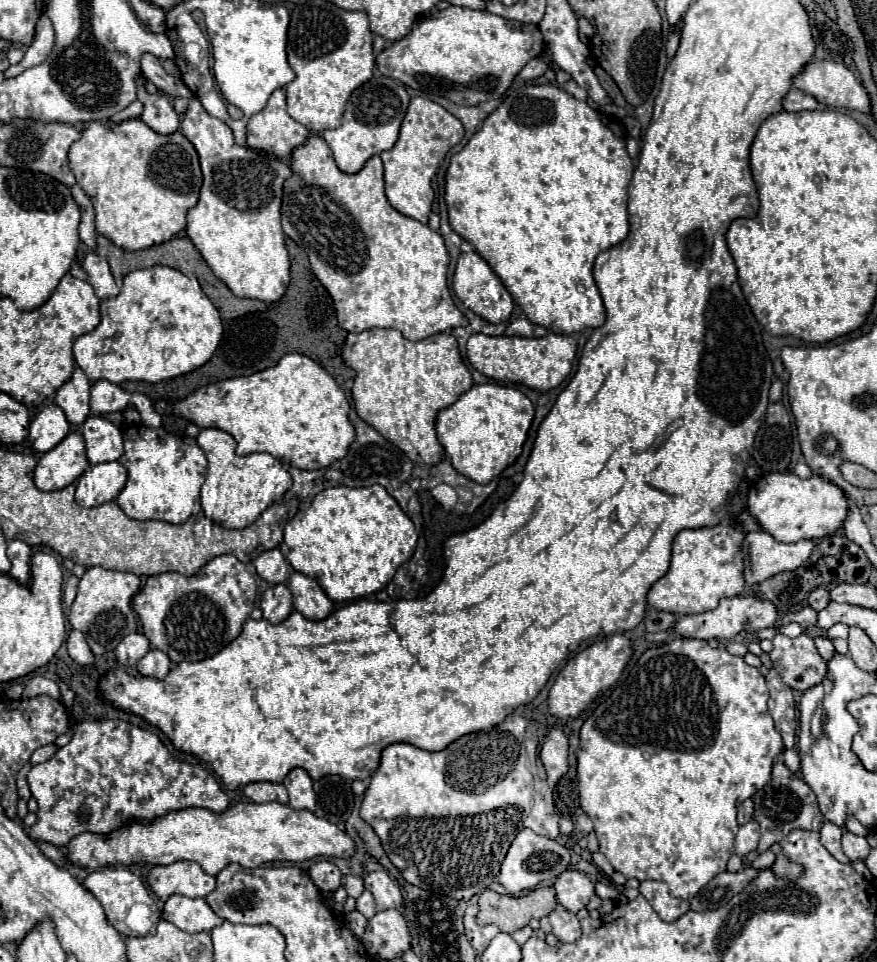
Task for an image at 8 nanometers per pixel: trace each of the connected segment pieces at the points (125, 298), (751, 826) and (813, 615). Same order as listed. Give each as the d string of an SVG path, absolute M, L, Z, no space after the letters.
M157 266L129 272L123 278L123 288L119 296L101 302L101 324L93 332L83 334L75 340L73 356L91 382L101 378L113 384L121 384L125 380L161 382L203 366L219 346L221 334L223 324L219 312L201 290L199 282L195 278L187 278L175 268Z
M755 820L739 826L739 832L735 836L735 854L747 856L751 850L755 850L759 844L759 836L759 824Z
M809 606L801 608L799 612L789 612L781 618L781 624L789 624L789 622L797 622L801 628L809 628L809 626L815 626L817 622L817 612Z

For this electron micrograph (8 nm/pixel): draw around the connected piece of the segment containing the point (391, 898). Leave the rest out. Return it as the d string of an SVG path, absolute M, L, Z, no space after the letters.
M371 872L365 876L365 888L373 894L377 910L401 908L401 888L387 876L387 872Z

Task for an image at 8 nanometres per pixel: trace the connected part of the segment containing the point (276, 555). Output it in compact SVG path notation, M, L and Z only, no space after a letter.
M277 548L259 554L253 560L253 566L255 566L257 574L269 584L283 584L283 582L287 582L289 574L291 574L289 562L283 558L283 554Z

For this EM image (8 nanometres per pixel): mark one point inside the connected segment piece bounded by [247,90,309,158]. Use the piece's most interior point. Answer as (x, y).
(273, 130)

